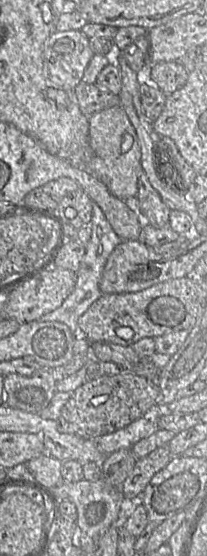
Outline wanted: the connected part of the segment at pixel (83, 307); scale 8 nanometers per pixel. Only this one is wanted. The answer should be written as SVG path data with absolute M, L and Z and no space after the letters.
M96 203L93 205L93 216L91 220L91 238L86 244L86 252L78 270L76 285L73 292L66 298L63 304L56 310L40 317L39 322L61 322L69 327L73 335L80 335L78 320L102 295L100 281L113 250L122 243L122 239L114 232L104 213Z

